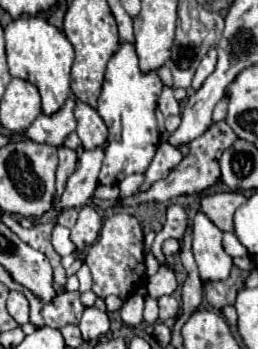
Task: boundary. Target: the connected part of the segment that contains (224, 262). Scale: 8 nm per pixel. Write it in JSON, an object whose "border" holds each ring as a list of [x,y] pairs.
{"border":[[[199,210],[193,218],[193,256],[203,280],[225,280],[233,268],[233,258],[223,250],[223,232]]]}

